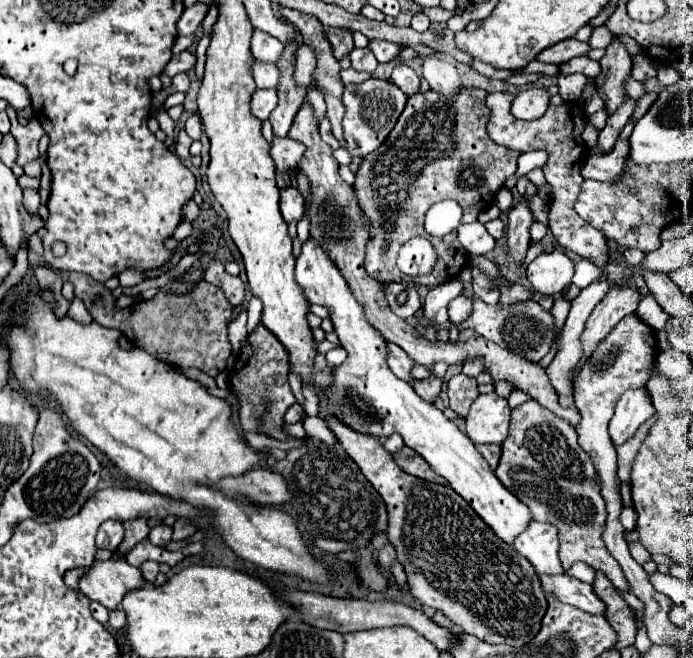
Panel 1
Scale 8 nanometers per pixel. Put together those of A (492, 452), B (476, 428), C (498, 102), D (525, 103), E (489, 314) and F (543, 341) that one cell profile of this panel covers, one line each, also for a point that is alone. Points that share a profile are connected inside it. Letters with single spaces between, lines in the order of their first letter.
A
B
C
D
E F

